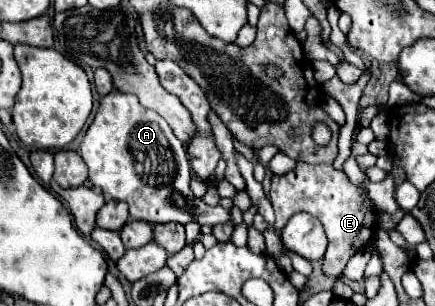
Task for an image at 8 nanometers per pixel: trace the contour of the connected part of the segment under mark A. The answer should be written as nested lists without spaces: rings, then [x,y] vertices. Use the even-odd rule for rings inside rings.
[[[112,91],[112,93],[108,93],[108,97],[102,97],[100,99],[100,107],[98,107],[98,111],[96,111],[96,117],[94,117],[94,121],[92,121],[92,125],[90,125],[90,129],[86,131],[86,135],[84,135],[84,139],[82,139],[82,145],[80,145],[80,155],[82,155],[82,159],[84,159],[84,163],[88,165],[88,171],[90,171],[90,175],[88,175],[88,179],[92,181],[92,185],[94,187],[100,187],[104,193],[108,193],[112,199],[118,199],[118,201],[126,201],[128,205],[130,205],[130,217],[132,219],[142,219],[142,221],[148,221],[148,223],[168,223],[168,221],[176,221],[176,223],[182,223],[182,225],[186,225],[188,221],[206,221],[206,219],[202,219],[202,217],[206,217],[206,215],[200,215],[200,201],[196,201],[196,197],[192,195],[192,191],[190,191],[190,179],[192,179],[192,173],[190,173],[190,161],[188,161],[188,155],[186,155],[186,147],[184,147],[184,143],[172,133],[172,129],[170,129],[170,125],[156,113],[156,111],[150,111],[150,109],[144,109],[142,105],[140,105],[140,101],[132,95],[132,93],[120,93],[120,91]],[[172,193],[180,193],[184,199],[186,199],[186,209],[184,207],[176,207],[174,205],[174,201],[172,201]]]

